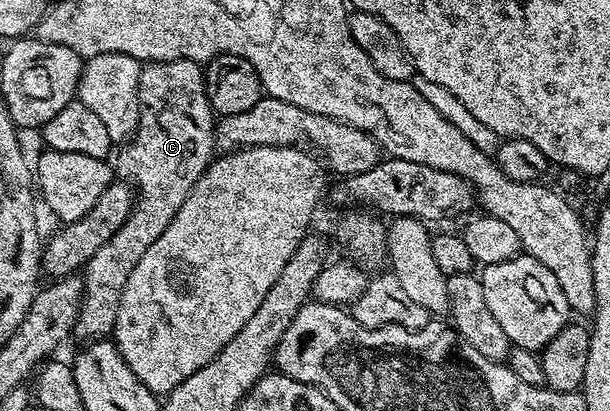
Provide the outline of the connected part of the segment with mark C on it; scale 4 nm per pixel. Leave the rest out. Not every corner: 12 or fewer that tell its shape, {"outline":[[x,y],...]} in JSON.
{"outline":[[148,63],[118,174],[137,202],[82,268],[73,332],[114,332],[121,293],[216,154],[207,76]]}

